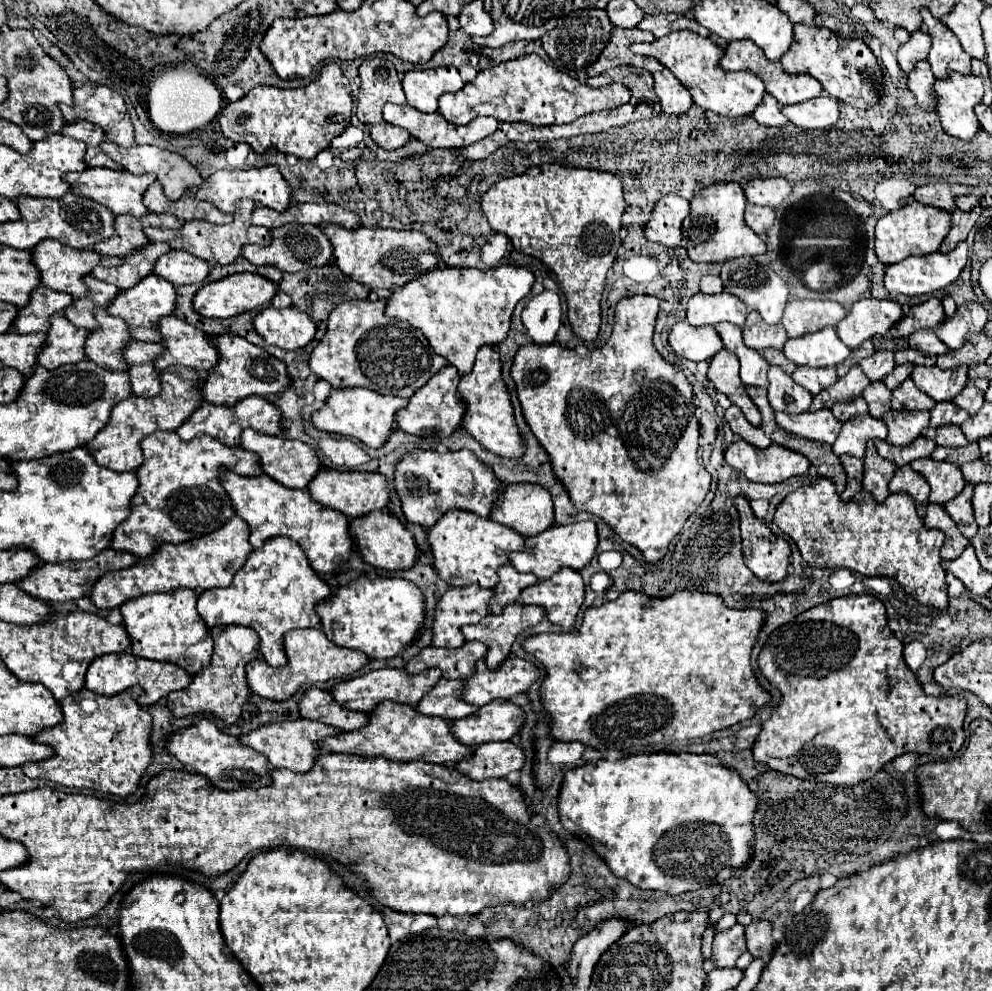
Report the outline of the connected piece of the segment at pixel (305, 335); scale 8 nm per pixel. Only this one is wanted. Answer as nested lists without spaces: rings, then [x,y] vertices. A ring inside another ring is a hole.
[[[273,306],[261,310],[255,320],[255,330],[273,346],[283,350],[297,350],[305,348],[317,332],[315,322],[309,314],[297,308],[277,310]]]

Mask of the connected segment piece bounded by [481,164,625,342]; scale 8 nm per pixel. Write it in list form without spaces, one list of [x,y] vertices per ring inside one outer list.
[[[541,164],[529,168],[525,174],[505,178],[493,184],[481,198],[481,210],[487,216],[495,232],[503,232],[513,242],[517,252],[535,256],[543,260],[557,276],[565,300],[569,304],[569,322],[573,332],[583,340],[595,340],[601,326],[601,294],[605,286],[605,274],[617,258],[617,248],[621,246],[619,230],[621,216],[625,210],[623,188],[617,176],[601,170],[567,168],[561,164]]]

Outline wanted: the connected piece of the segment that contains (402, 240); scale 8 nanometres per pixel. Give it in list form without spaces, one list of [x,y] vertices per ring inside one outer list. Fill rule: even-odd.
[[[337,224],[321,226],[323,232],[329,236],[333,244],[333,262],[353,280],[369,286],[371,290],[377,288],[395,288],[405,286],[407,282],[439,268],[437,246],[431,238],[417,230],[393,230],[393,228],[357,228],[347,230]]]

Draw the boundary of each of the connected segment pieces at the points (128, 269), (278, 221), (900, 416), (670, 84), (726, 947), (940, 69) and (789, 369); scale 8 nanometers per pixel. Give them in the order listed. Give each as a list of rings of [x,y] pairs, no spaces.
[[[151,242],[149,248],[145,248],[145,252],[135,252],[133,256],[125,258],[125,264],[117,266],[117,268],[95,268],[93,276],[101,282],[109,282],[115,284],[121,290],[133,288],[135,284],[139,284],[145,276],[153,274],[155,262],[159,260],[159,256],[163,256],[165,252],[171,252],[169,244],[161,244],[161,242]]]
[[[259,206],[253,212],[253,224],[257,226],[265,226],[265,228],[279,228],[287,224],[287,210],[285,212],[277,212],[265,206]]]
[[[889,410],[883,416],[889,434],[887,434],[887,442],[895,444],[895,446],[907,446],[909,442],[913,442],[917,436],[921,436],[921,432],[929,426],[929,412],[925,410],[909,410],[909,412],[897,412],[897,410]]]
[[[667,68],[653,74],[653,88],[665,114],[681,114],[693,104],[689,92],[685,92],[685,86],[681,86]]]
[[[735,924],[733,928],[715,934],[713,938],[713,966],[715,968],[733,968],[735,960],[745,952],[745,928]]]
[[[921,8],[923,16],[923,30],[931,36],[931,50],[927,56],[927,62],[931,64],[931,70],[935,78],[945,76],[947,70],[955,70],[961,74],[971,74],[971,58],[965,56],[959,40],[945,28],[945,24],[931,16],[927,8]]]
[[[765,350],[763,356],[765,356],[765,360],[767,360],[769,364],[777,364],[777,366],[781,366],[787,374],[793,374],[793,370],[797,368],[793,362],[789,362],[789,360],[785,358],[785,354],[783,354],[781,350]]]

